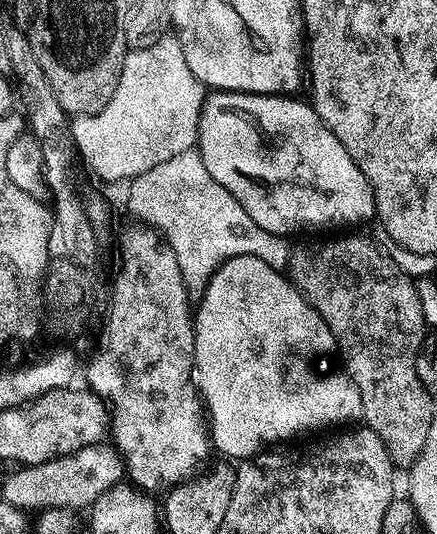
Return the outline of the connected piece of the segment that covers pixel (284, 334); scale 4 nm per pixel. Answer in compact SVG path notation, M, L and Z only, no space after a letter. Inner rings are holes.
M239 255L238 257L227 259L227 261L219 267L215 274L209 279L200 298L202 298L202 301L198 309L195 308L193 316L193 344L190 348L193 365L191 379L192 384L194 384L197 389L197 394L201 398L201 402L205 405L208 416L209 440L211 446L215 450L217 448L222 454L226 455L224 456L225 458L229 460L233 459L232 461L248 459L252 455L259 454L260 451L267 446L265 441L254 439L254 435L258 435L258 431L264 431L264 429L266 429L264 425L258 427L256 421L252 419L252 423L248 423L248 425L244 427L244 401L256 403L258 397L276 397L276 389L282 389L282 391L280 391L280 397L282 397L284 385L290 385L290 387L292 387L292 385L298 385L298 383L306 383L306 385L310 385L310 397L316 397L316 393L322 395L322 397L326 397L326 399L322 401L322 407L324 407L324 411L322 411L322 423L326 421L326 424L328 424L330 428L336 427L338 423L346 423L342 425L351 424L363 416L361 397L358 395L357 387L352 385L351 380L345 372L340 371L340 373L336 373L330 359L330 353L333 354L335 352L336 345L333 334L330 333L330 329L326 323L320 319L320 314L304 300L303 295L293 287L291 280L283 272L269 265L268 262L262 261L257 255Z

